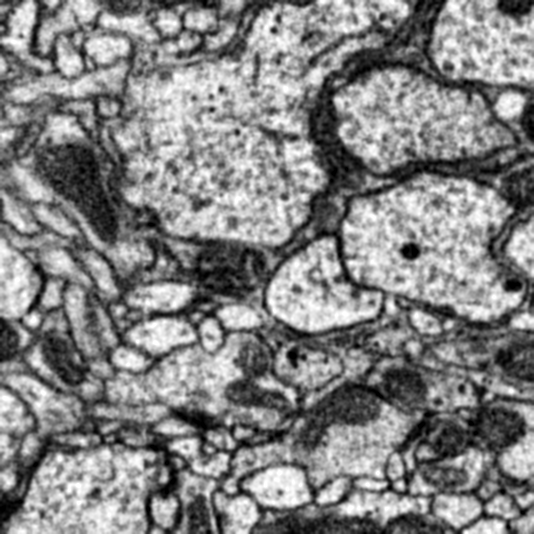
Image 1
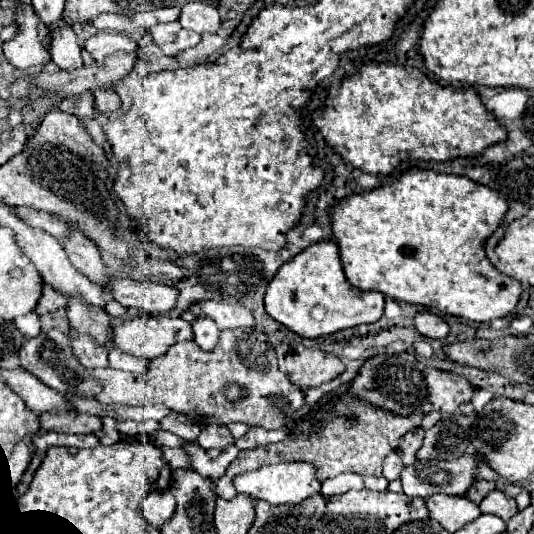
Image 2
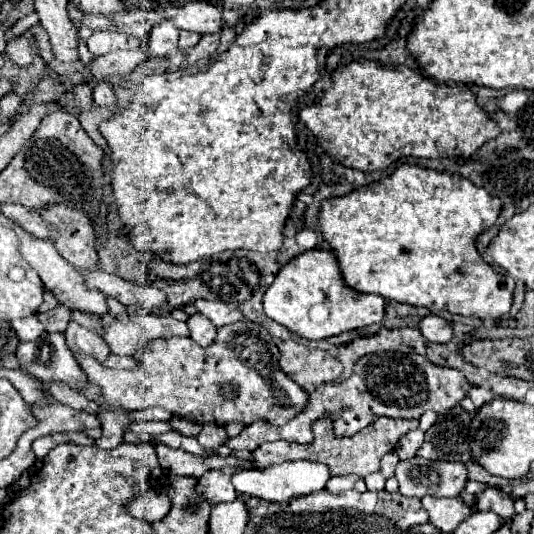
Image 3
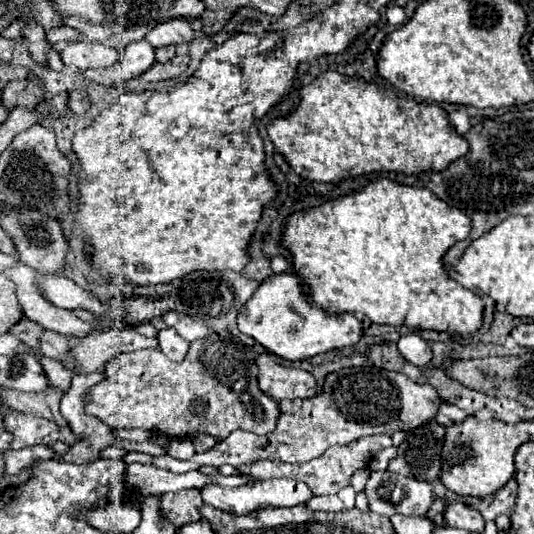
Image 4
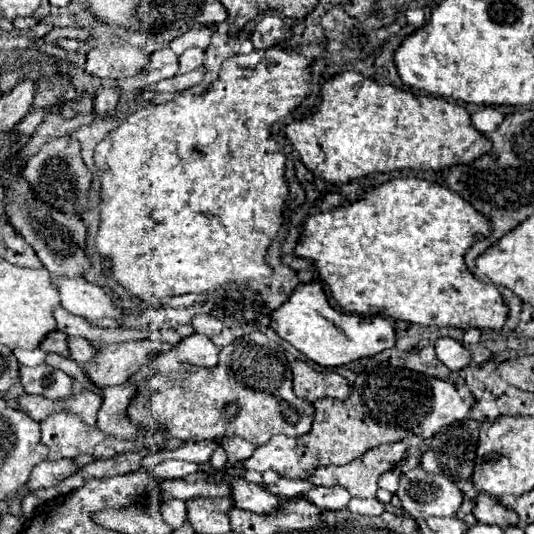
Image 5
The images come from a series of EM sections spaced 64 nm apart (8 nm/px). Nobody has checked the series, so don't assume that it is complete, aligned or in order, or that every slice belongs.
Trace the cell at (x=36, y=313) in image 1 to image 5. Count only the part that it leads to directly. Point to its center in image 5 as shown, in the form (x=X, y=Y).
(x=32, y=358)

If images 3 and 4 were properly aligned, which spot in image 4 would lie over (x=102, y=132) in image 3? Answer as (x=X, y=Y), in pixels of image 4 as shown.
(x=78, y=147)

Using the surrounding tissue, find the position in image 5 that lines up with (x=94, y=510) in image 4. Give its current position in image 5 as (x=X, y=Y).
(x=131, y=519)

